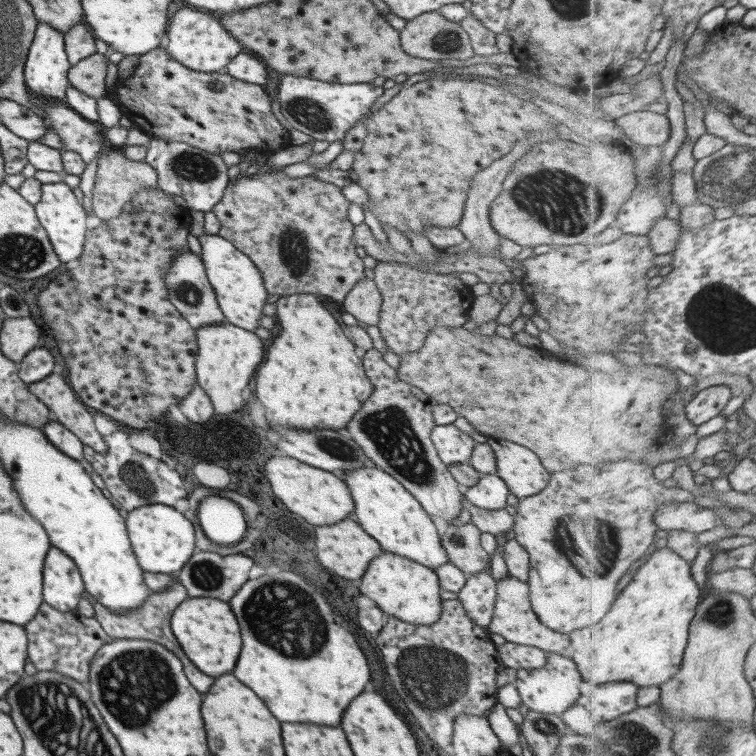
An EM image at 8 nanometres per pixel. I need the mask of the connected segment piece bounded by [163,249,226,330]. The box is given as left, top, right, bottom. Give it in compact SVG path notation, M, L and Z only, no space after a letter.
M185 249L177 251L172 258L173 260L163 276L163 284L167 289L167 300L176 308L192 330L213 326L213 324L223 324L226 320L214 298L213 289L207 281L200 257L191 253L189 249Z

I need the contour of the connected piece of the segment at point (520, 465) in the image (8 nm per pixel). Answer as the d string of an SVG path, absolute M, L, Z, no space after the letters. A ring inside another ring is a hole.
M486 439L494 454L495 474L518 499L542 491L550 480L538 456L531 449L508 440Z

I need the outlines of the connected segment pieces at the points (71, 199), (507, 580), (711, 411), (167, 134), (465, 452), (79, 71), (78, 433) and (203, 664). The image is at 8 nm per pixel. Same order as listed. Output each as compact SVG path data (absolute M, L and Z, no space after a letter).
M63 181L49 184L41 183L40 199L34 204L34 213L46 232L48 241L60 263L77 259L84 245L90 218L71 189Z
M507 574L501 577L495 585L495 602L487 629L490 633L499 634L507 642L516 645L532 646L540 648L543 652L554 652L565 654L569 650L569 638L565 634L553 632L545 626L541 626L531 610L528 599L528 586L525 582L517 580L514 576Z
M715 385L699 391L686 408L688 419L696 426L709 422L725 410L733 396L732 388L727 385Z
M155 47L153 50L147 51L146 54L139 56L138 65L135 67L132 75L126 77L125 79L118 80L116 92L117 105L121 108L121 112L131 120L133 124L139 124L140 127L146 129L147 138L157 137L163 139L164 141L175 141L180 143L185 143L186 145L200 148L205 152L210 152L212 155L217 155L217 152L236 152L242 148L253 148L257 151L259 150L281 150L281 148L286 148L289 146L289 133L281 127L277 122L277 119L271 113L269 108L269 96L263 91L263 86L258 84L249 84L248 82L243 82L242 80L237 80L232 76L229 76L225 72L197 72L195 70L189 70L183 67L179 62L171 59L169 55L165 52L164 48Z
M434 425L430 432L432 445L445 466L467 462L476 444L471 435L459 431L454 425Z
M95 52L68 68L69 85L91 98L98 99L108 92L105 88L105 56Z
M49 373L44 379L29 383L28 389L83 446L90 446L96 453L106 451L106 444L93 425L91 411L78 400L60 373Z
M189 597L175 608L171 616L171 632L177 638L185 656L207 676L219 676L231 672L235 660L239 656L239 628L237 620L231 614L227 602L211 600L211 598Z

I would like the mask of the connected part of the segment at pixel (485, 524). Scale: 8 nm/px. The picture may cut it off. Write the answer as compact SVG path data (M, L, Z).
M464 496L462 498L462 507L470 514L471 522L480 532L487 532L500 537L500 534L511 530L514 520L511 514L504 508L499 510L487 510L472 505Z

